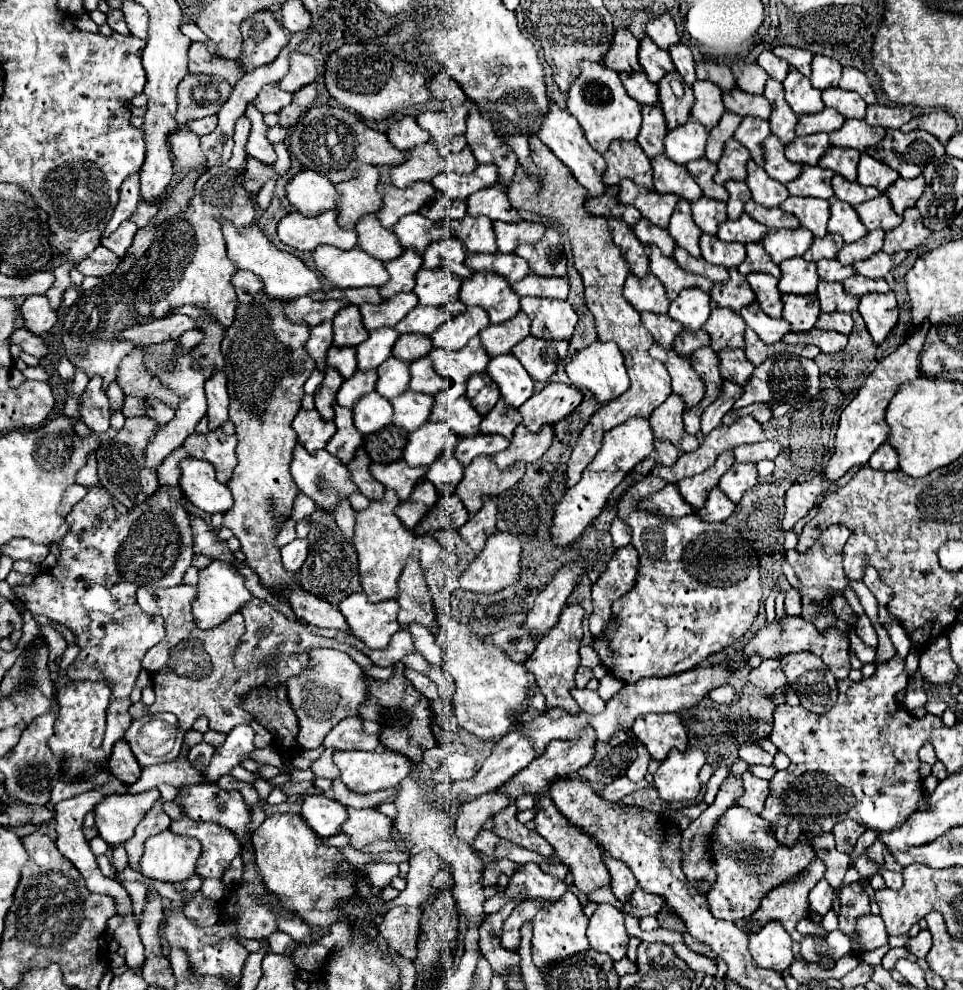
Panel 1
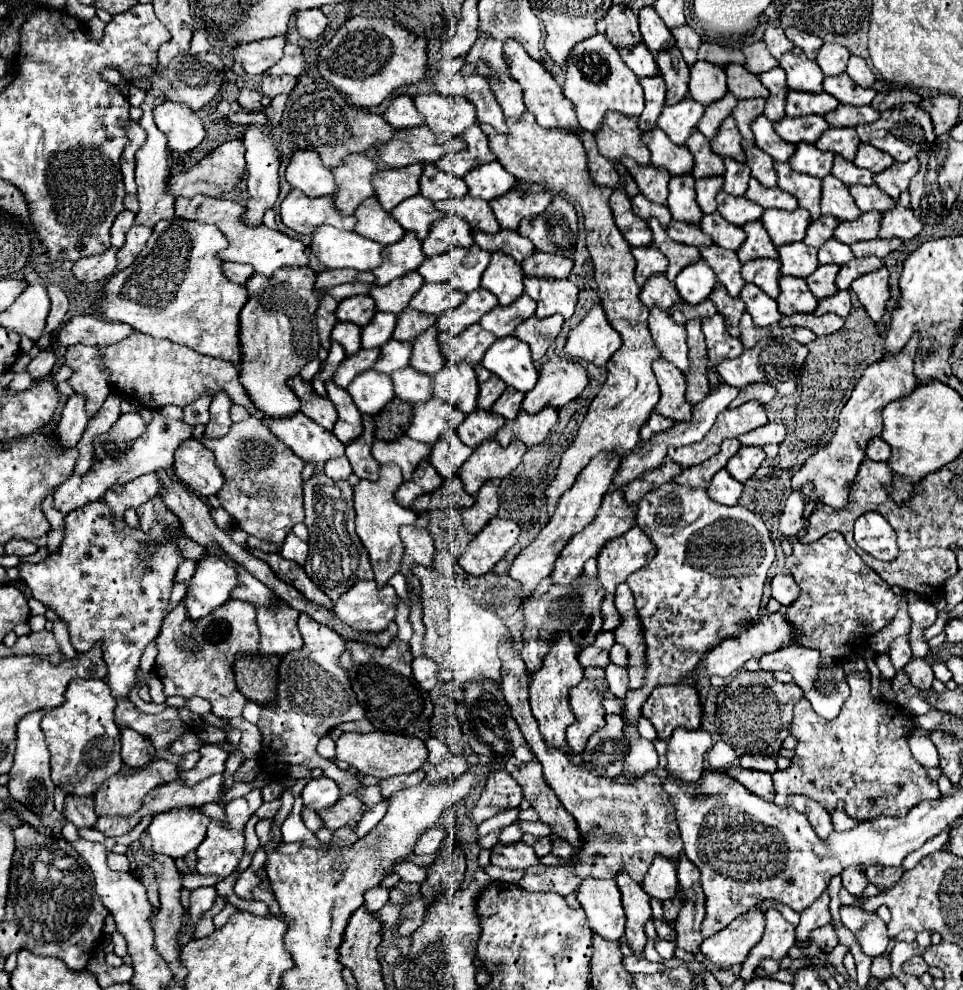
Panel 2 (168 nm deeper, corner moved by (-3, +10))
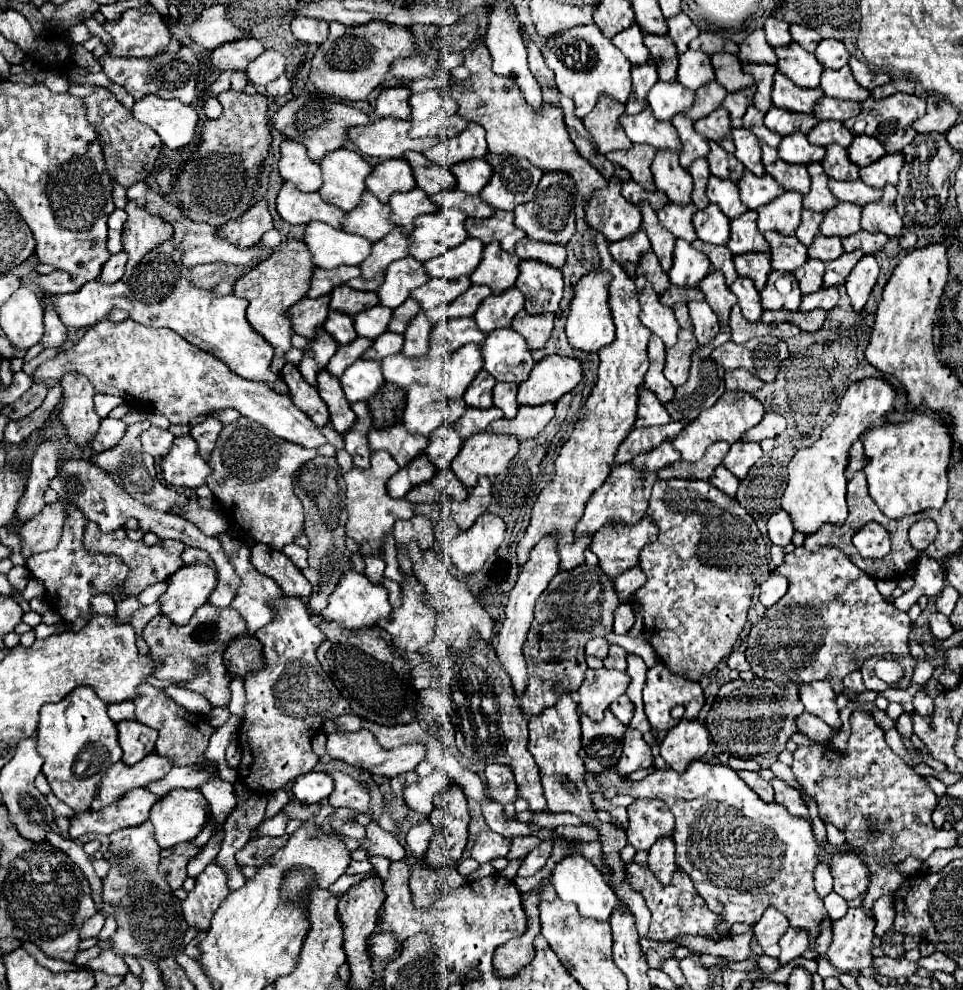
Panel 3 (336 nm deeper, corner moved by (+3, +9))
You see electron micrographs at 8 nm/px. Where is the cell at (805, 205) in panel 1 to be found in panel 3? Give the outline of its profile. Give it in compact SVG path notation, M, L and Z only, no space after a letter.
M762 143L762 163L766 167L766 173L770 173L780 185L788 191L798 191L802 195L810 189L810 175L804 165L786 163L778 157L776 149L770 149L770 145Z

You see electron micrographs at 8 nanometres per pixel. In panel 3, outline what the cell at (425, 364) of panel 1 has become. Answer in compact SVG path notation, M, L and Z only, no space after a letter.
M420 311L412 321L410 325L406 327L406 333L404 333L404 347L402 347L402 353L406 357L424 357L428 353L428 337L430 337L430 331L432 331L432 325L428 321L428 317L424 315L424 311Z

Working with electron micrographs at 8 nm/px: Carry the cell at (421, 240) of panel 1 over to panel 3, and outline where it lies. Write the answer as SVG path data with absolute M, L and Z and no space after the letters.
M412 189L406 193L394 193L388 201L390 205L390 221L402 229L402 233L410 233L414 229L414 217L424 213L438 211L428 195L422 189Z

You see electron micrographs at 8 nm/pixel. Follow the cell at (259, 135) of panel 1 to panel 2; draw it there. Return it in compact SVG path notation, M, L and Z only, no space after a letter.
M250 126L244 134L246 164L248 164L248 224L262 222L268 208L278 198L278 148L272 136L260 126Z

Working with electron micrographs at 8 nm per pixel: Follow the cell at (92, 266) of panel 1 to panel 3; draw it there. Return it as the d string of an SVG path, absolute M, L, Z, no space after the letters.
M52 271L48 275L36 275L34 283L44 293L50 293L50 295L56 295L56 293L74 293L74 291L80 289L78 285L74 285L74 281L70 281L70 275L66 271Z

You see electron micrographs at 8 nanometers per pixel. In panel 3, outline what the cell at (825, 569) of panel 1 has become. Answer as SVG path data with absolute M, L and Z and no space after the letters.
M796 547L784 557L784 563L776 567L776 573L788 579L788 593L770 609L746 635L746 659L750 671L760 679L770 679L784 689L788 681L796 685L812 683L816 679L830 679L832 689L840 693L844 689L842 679L862 667L862 663L876 655L910 655L908 633L910 617L898 611L890 601L886 601L878 589L876 581L862 573L842 551L834 547L822 547L816 553L806 553L804 547Z

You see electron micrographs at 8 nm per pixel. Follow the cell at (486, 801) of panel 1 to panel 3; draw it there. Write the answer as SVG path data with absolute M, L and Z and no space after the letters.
M488 765L486 767L486 783L488 783L488 795L490 799L506 805L516 801L518 789L514 781L514 773L508 765Z

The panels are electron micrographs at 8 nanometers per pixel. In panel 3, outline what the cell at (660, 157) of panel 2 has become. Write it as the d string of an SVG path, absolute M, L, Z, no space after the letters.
M650 107L636 115L620 115L620 125L632 143L648 143L656 149L674 149L680 153L680 141L670 121L656 121Z

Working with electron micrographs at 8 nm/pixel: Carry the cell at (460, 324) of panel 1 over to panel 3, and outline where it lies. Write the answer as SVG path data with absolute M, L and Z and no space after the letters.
M470 285L470 289L466 293L462 293L460 297L456 297L452 303L444 305L444 307L436 307L432 311L428 311L426 315L430 317L432 325L438 325L438 321L444 321L448 317L470 317L476 313L478 305L490 295L492 291L486 285Z

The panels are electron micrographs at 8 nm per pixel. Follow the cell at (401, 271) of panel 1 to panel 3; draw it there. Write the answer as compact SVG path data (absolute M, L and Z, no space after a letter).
M394 227L386 237L372 245L372 253L360 263L364 279L374 279L374 275L384 271L392 261L408 257L408 239L398 227Z

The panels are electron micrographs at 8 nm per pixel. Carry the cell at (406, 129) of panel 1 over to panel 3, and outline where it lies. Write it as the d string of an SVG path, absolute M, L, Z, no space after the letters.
M388 87L382 89L382 93L376 99L376 117L398 117L398 119L410 119L410 105L408 105L408 97L410 97L410 89L408 87Z

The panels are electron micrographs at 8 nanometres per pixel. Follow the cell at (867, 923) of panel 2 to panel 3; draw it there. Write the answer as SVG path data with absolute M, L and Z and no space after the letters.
M830 893L826 899L824 899L824 905L826 905L826 911L830 915L830 919L842 919L844 917L844 911L846 911L846 901L838 895L838 893Z

